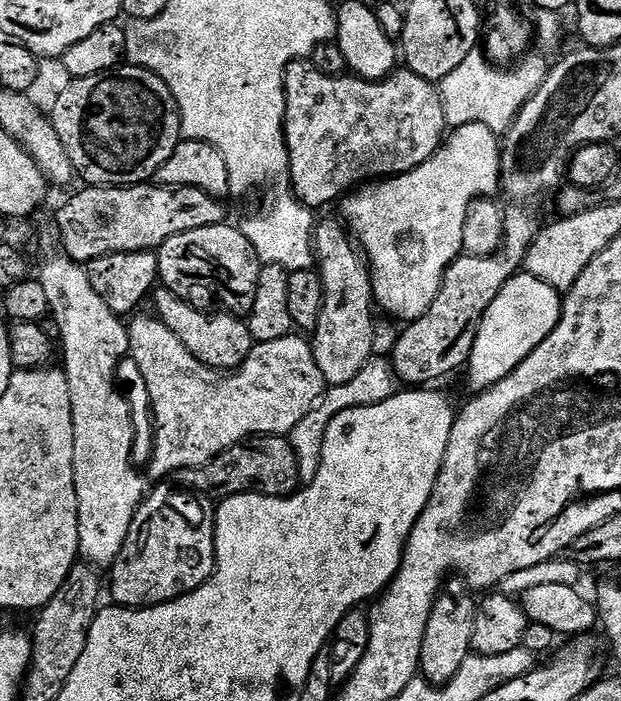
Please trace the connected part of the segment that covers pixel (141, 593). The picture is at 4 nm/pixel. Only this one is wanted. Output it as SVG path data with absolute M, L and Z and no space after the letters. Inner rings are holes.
M160 482L155 485L156 489L147 493L146 499L136 512L134 522L130 526L130 534L126 534L126 542L122 542L122 550L118 558L110 565L112 572L112 596L117 605L122 608L150 608L153 604L165 604L168 600L177 600L180 596L186 595L187 592L193 592L195 588L201 588L216 571L216 517L214 515L213 505L206 502L205 497L199 492L194 492L190 488L177 486L172 482Z

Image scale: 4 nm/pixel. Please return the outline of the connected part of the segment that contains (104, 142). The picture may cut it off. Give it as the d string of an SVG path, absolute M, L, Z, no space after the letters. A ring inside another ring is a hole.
M121 66L111 72L72 80L55 100L57 106L50 113L52 125L58 130L58 138L62 138L62 146L66 146L66 154L70 154L73 169L88 186L127 186L151 181L182 139L180 111L170 86L145 68Z

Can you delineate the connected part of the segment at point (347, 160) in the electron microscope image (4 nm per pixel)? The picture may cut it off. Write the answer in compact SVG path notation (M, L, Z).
M307 59L296 60L284 71L284 93L286 94L286 114L284 115L284 144L288 147L288 164L292 174L291 191L295 193L296 198L307 208L320 210L327 204L335 205L345 194L353 191L357 186L389 176L400 176L404 172L414 170L426 162L440 149L444 143L446 135L446 125L444 123L444 107L440 101L439 87L433 81L422 78L418 74L407 70L397 70L392 75L387 76L385 80L361 80L355 74L343 74L331 76L318 70Z

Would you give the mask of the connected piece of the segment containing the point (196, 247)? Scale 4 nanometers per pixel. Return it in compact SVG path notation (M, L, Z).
M228 222L223 224L215 224L214 226L206 226L205 228L199 228L198 230L190 230L186 234L171 236L171 238L169 238L169 240L158 250L158 255L160 257L160 274L158 280L163 287L168 289L168 291L173 292L176 296L181 296L187 304L193 304L195 308L219 310L222 312L227 312L233 316L244 318L247 317L248 312L254 306L254 294L258 290L258 274L260 273L262 265L258 258L258 254L255 253L254 246L252 246L247 238L244 237L241 229L236 226L231 228L230 224L231 223Z

